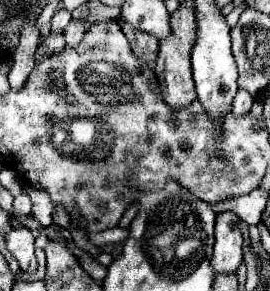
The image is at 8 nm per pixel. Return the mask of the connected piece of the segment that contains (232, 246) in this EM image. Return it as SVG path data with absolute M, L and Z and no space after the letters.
M224 211L216 215L216 243L210 261L214 275L236 273L242 261L242 235L238 229L238 215Z

